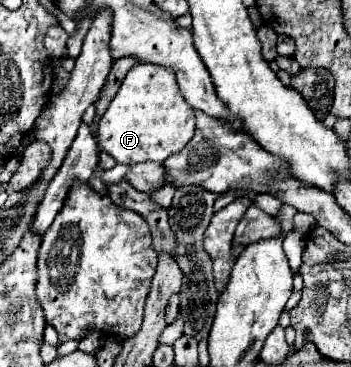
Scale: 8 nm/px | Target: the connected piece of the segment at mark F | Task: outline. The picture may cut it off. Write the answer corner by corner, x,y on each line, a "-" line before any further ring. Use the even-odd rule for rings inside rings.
138,63
126,75
118,95
104,113
98,129
98,147
110,153
116,163
134,165
142,161
164,163
170,155
180,153
194,137
194,109
180,95
174,73
166,67

